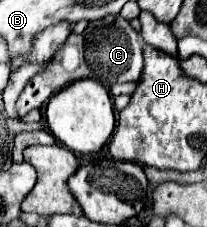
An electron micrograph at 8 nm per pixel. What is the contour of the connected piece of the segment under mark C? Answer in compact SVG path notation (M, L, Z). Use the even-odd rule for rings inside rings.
M106 16L102 20L94 20L88 24L84 34L72 32L64 42L64 46L60 46L58 52L54 54L52 64L26 84L24 92L16 102L16 114L18 118L22 118L30 110L42 108L46 100L50 100L50 96L54 96L56 92L60 92L62 88L70 86L76 80L92 78L92 80L98 80L104 88L110 88L116 82L138 80L142 74L142 68L144 68L142 38L130 26L130 22L124 20L122 16Z

